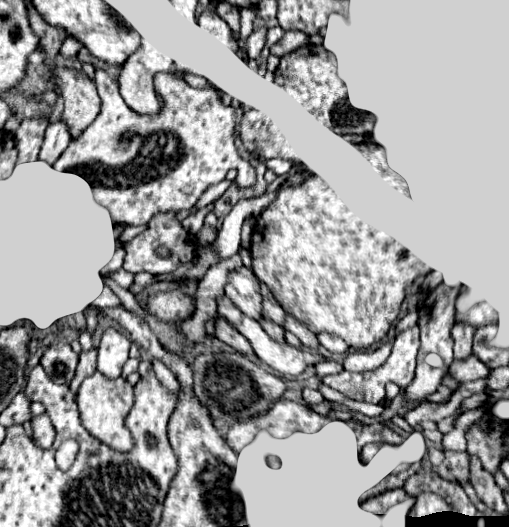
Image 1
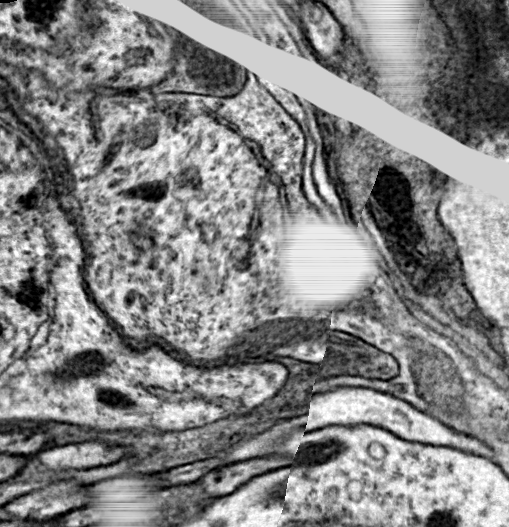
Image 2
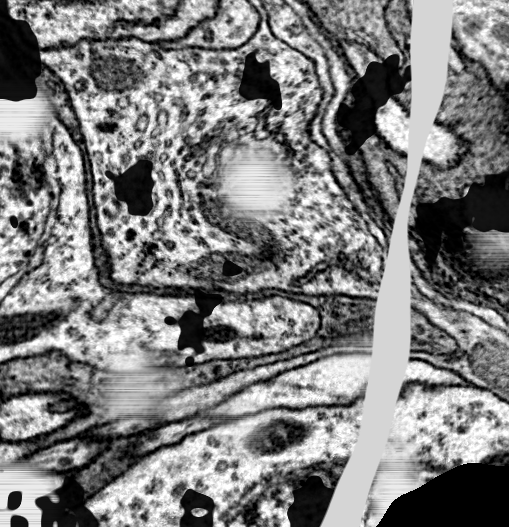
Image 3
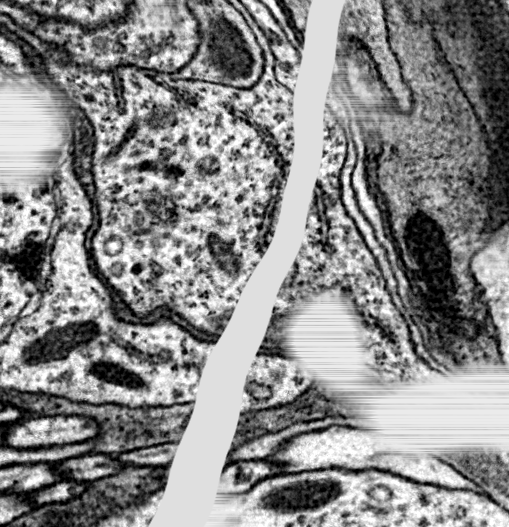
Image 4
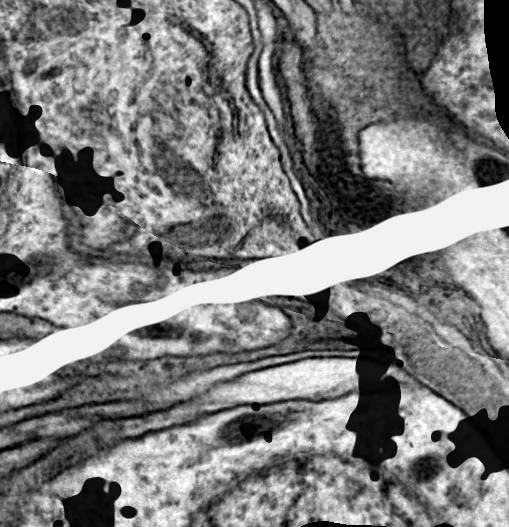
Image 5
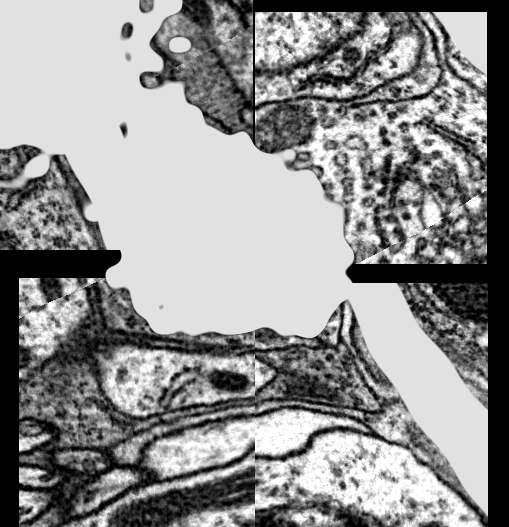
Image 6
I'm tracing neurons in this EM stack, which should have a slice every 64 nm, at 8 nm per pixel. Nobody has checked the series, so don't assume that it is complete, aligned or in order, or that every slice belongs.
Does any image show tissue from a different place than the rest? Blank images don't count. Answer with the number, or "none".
1

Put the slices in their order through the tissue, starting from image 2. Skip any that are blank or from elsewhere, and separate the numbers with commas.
2, 4, 5, 3, 6

